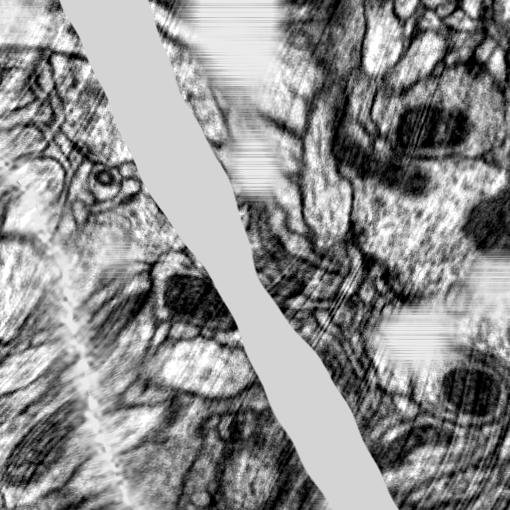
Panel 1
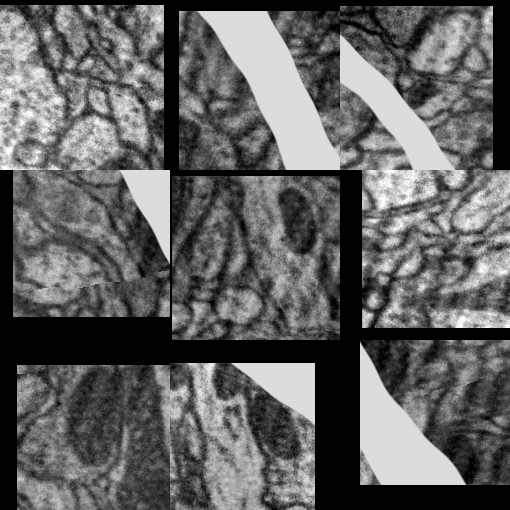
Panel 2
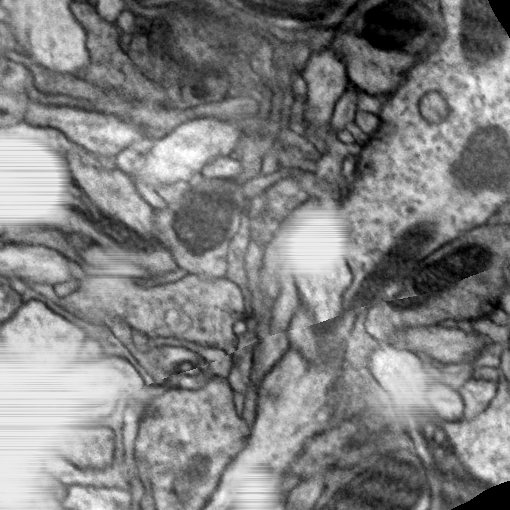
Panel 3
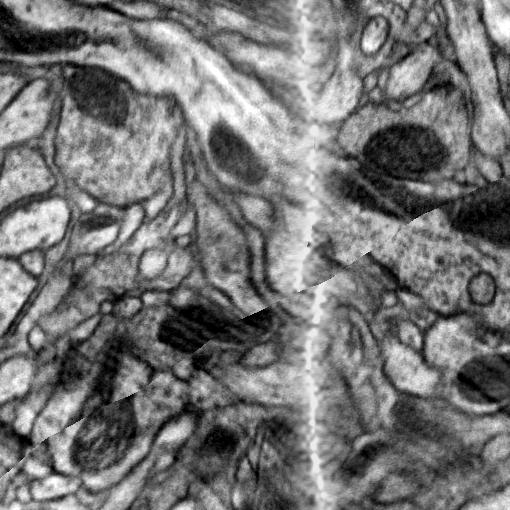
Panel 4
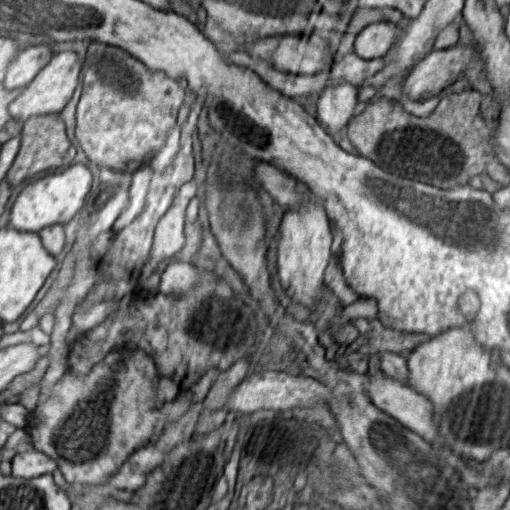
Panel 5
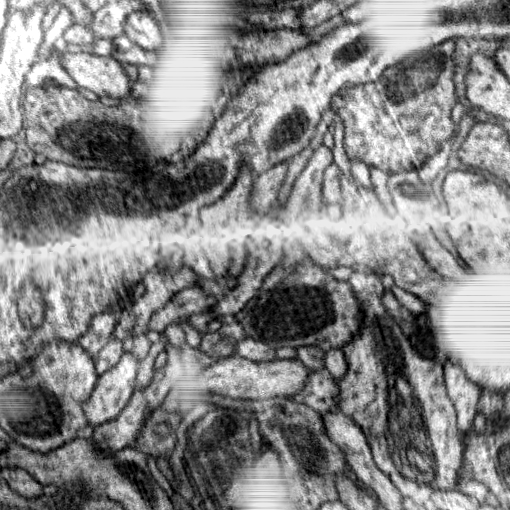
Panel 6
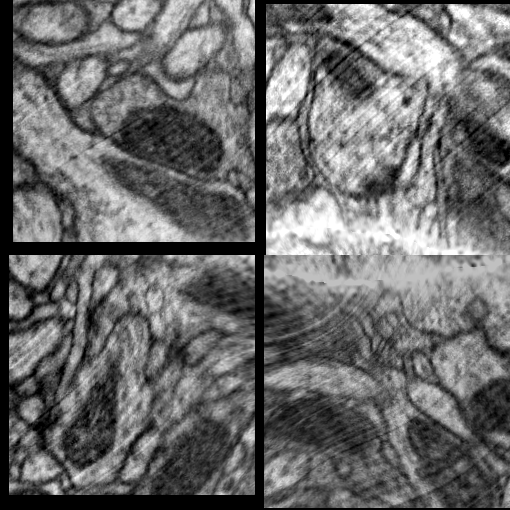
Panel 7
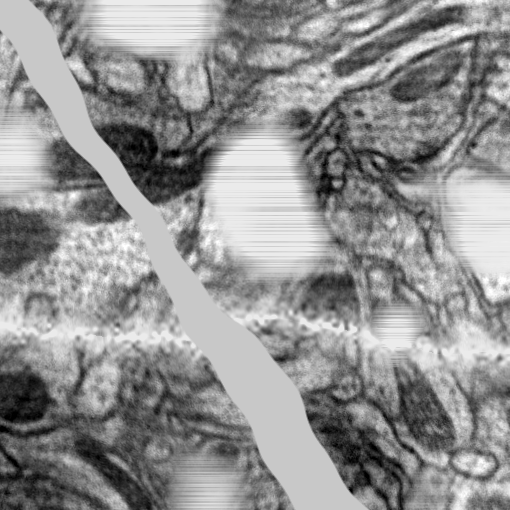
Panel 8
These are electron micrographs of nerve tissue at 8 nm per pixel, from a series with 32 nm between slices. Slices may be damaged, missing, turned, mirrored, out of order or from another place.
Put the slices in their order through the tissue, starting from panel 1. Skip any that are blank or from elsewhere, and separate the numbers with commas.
1, 3, 8, 6, 4, 2, 5, 7

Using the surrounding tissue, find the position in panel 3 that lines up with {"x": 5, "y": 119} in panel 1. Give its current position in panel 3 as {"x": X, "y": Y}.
{"x": 91, "y": 480}

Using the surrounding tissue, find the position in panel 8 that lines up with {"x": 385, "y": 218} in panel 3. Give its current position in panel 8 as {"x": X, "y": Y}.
{"x": 123, "y": 238}

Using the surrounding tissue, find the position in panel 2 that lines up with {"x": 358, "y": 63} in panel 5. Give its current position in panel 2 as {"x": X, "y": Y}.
{"x": 197, "y": 312}

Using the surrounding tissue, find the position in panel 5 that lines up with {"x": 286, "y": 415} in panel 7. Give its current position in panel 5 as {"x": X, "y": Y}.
{"x": 253, "y": 437}

